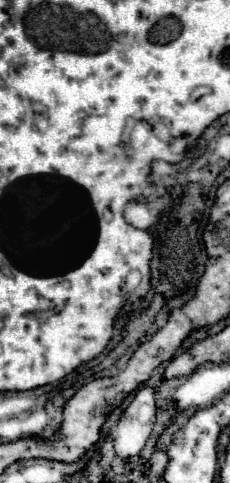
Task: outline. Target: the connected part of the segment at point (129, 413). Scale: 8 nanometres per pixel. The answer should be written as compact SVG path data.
M140 388L132 400L132 404L124 410L118 428L116 428L116 442L114 450L120 458L132 458L140 454L140 450L146 446L152 428L156 424L156 410L148 412L148 408L154 406L154 390L152 388Z

